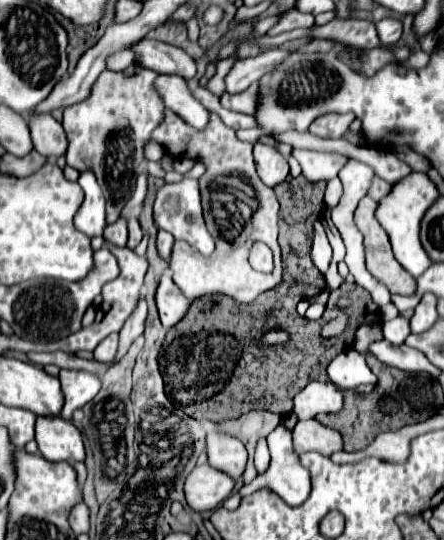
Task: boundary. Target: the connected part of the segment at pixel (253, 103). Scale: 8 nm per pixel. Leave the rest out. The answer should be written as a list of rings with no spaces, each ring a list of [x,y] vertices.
[[[253,83],[249,89],[237,95],[221,95],[221,105],[231,111],[253,115],[259,107],[259,83]]]

